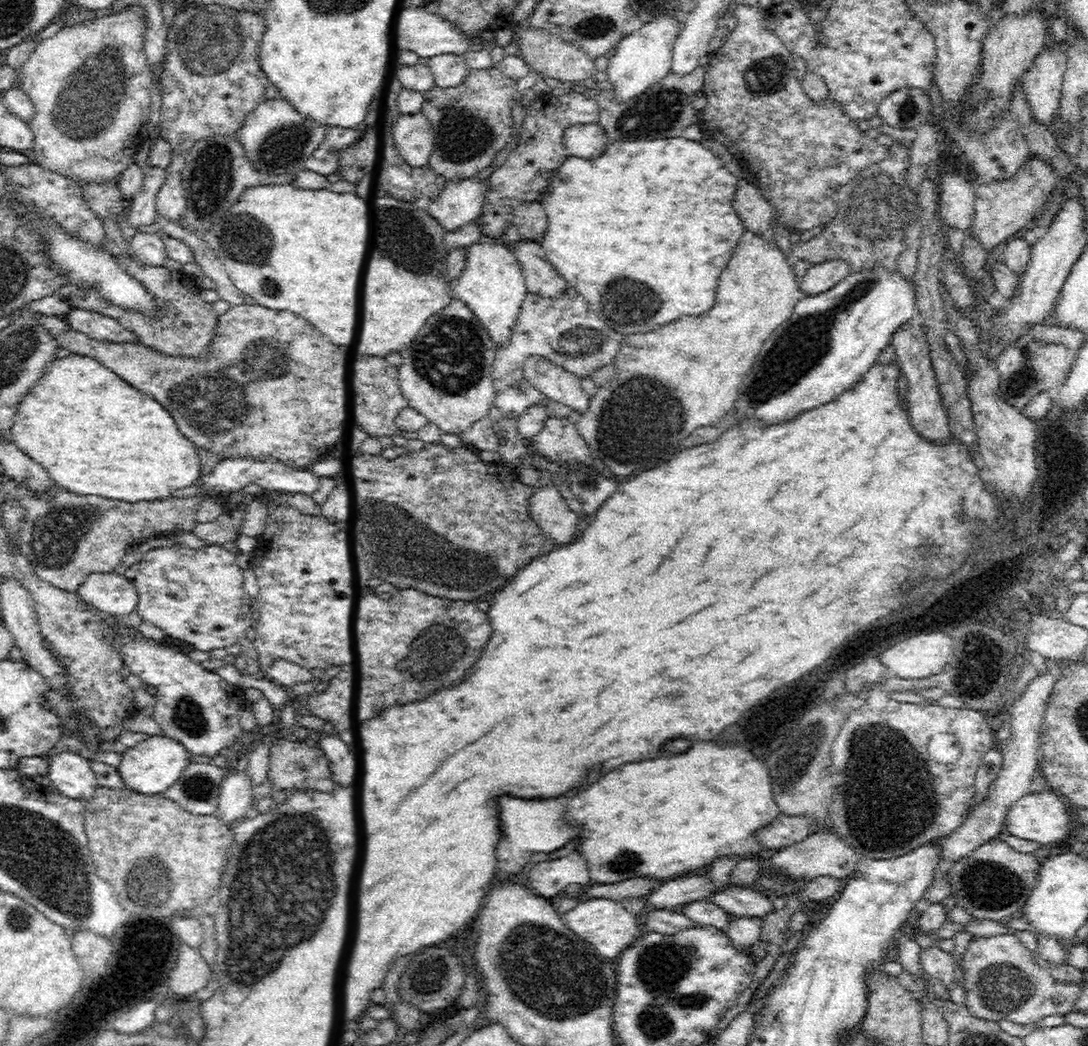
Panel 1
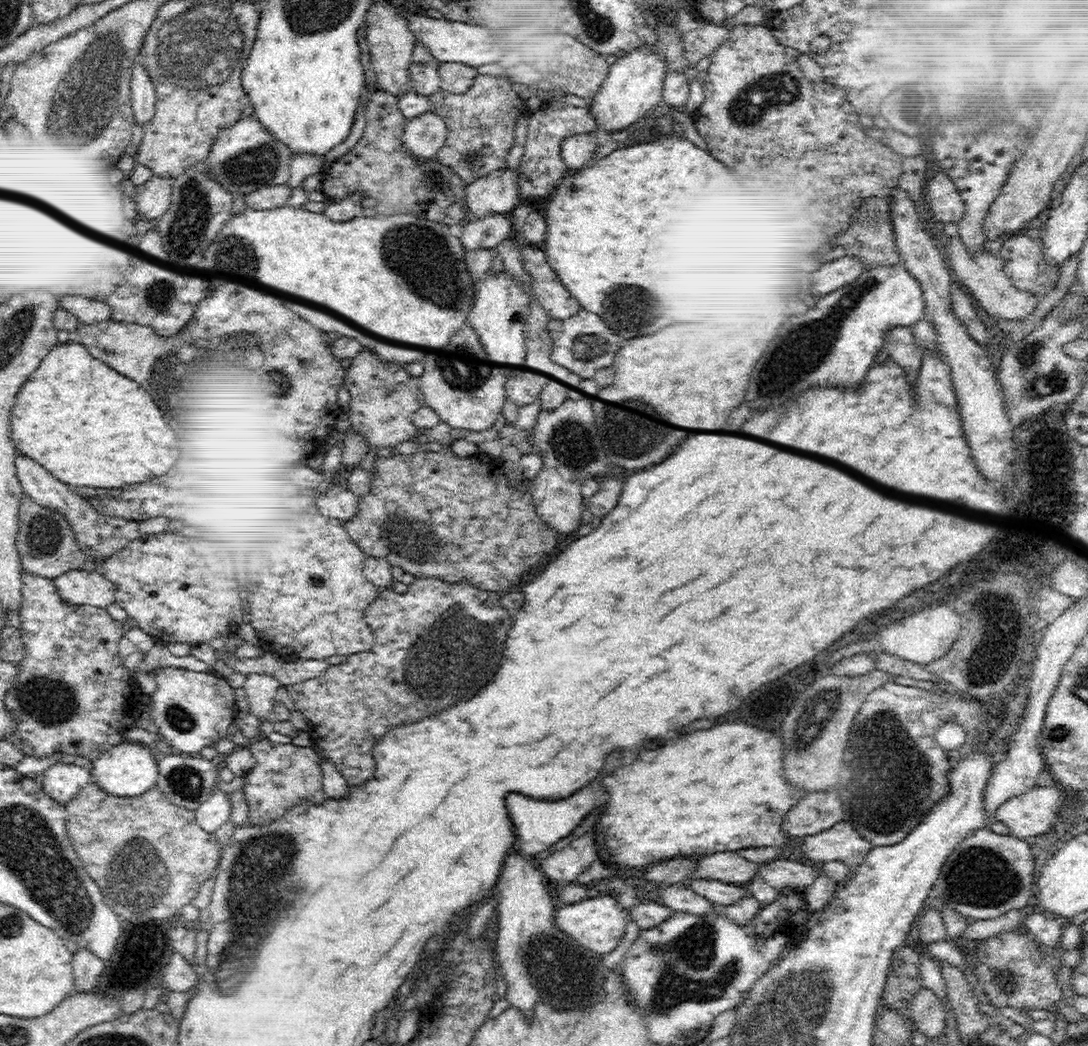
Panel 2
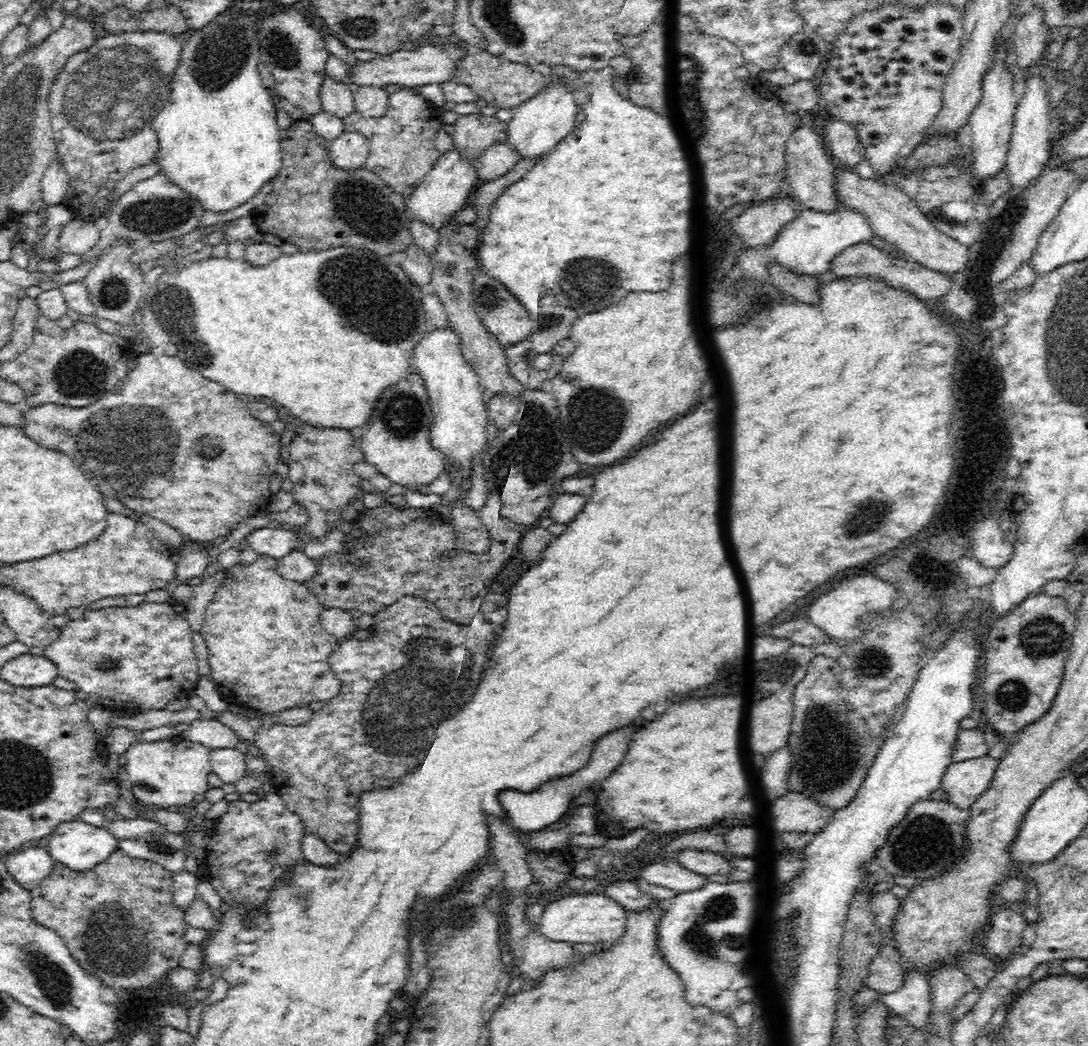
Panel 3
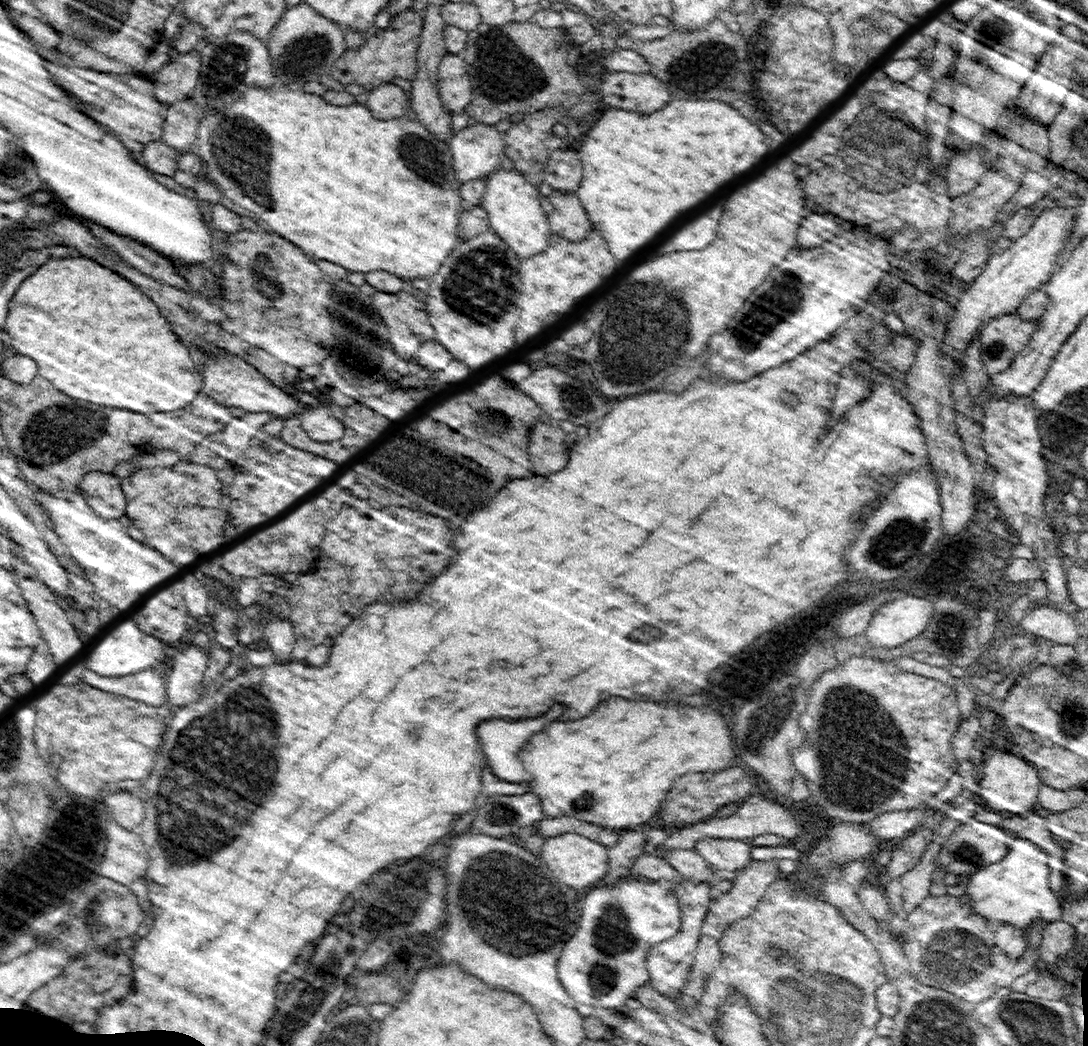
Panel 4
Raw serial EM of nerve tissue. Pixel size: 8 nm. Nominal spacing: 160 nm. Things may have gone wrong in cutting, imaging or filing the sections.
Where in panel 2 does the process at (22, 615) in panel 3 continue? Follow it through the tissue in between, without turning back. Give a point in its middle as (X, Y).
(102, 536)

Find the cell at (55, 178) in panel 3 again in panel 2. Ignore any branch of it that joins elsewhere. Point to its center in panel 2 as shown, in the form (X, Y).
(143, 98)

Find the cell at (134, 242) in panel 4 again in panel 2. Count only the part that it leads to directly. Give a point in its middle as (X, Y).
(89, 312)

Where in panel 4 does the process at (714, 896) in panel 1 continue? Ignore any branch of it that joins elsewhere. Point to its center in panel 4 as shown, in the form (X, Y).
(722, 853)

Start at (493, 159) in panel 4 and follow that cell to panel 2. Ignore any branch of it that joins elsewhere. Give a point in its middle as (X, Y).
(498, 193)

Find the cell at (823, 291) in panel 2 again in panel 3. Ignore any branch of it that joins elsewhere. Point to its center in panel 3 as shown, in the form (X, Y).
(757, 225)

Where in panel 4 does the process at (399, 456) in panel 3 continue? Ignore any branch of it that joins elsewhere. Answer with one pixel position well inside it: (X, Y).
(473, 306)

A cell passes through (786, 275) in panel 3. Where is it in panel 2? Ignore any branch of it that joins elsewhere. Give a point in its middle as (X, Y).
(899, 341)

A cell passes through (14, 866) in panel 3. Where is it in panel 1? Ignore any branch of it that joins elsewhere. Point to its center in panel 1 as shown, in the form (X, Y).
(72, 772)

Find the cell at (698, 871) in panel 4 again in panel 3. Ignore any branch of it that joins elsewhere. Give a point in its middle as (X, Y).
(663, 872)

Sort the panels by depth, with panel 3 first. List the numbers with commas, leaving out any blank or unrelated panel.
3, 2, 1, 4

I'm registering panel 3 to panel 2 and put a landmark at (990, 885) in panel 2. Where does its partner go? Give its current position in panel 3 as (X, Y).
(952, 849)

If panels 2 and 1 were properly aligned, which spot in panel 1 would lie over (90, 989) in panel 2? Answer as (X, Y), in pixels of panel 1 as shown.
(98, 991)

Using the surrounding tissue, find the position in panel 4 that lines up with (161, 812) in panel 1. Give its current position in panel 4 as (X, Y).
(103, 697)

